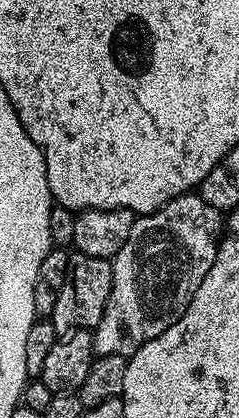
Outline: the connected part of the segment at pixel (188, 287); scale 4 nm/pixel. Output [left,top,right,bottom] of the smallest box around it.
[92,193,223,357]

